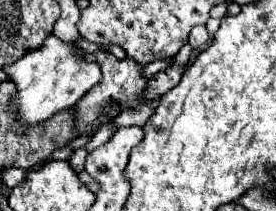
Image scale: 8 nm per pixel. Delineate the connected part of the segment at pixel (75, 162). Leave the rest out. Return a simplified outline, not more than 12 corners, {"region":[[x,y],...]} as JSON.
{"region":[[75,149],[69,163],[77,173],[85,169],[87,149]]}

